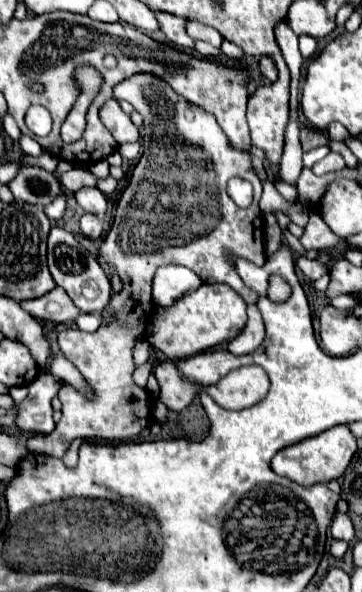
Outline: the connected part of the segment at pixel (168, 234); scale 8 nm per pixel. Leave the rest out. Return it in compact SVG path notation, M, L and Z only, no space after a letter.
M136 74L122 80L114 86L114 98L130 102L144 118L142 156L132 168L128 186L120 194L114 224L100 244L98 258L104 266L118 270L124 288L120 294L112 294L104 310L116 314L116 324L102 326L94 334L80 330L64 330L58 334L62 354L82 372L96 396L86 400L70 384L64 384L58 394L62 418L54 432L28 438L28 450L56 458L62 458L70 442L78 436L132 440L150 424L152 400L150 394L132 380L132 348L136 340L144 336L146 320L152 312L152 276L160 264L188 266L202 282L224 282L232 286L246 304L256 304L260 296L242 282L230 256L246 258L258 266L266 262L262 244L264 218L258 208L262 186L256 186L256 200L250 208L236 206L226 194L226 184L234 176L260 182L252 168L250 152L234 148L210 112L172 92L170 84L154 74Z

